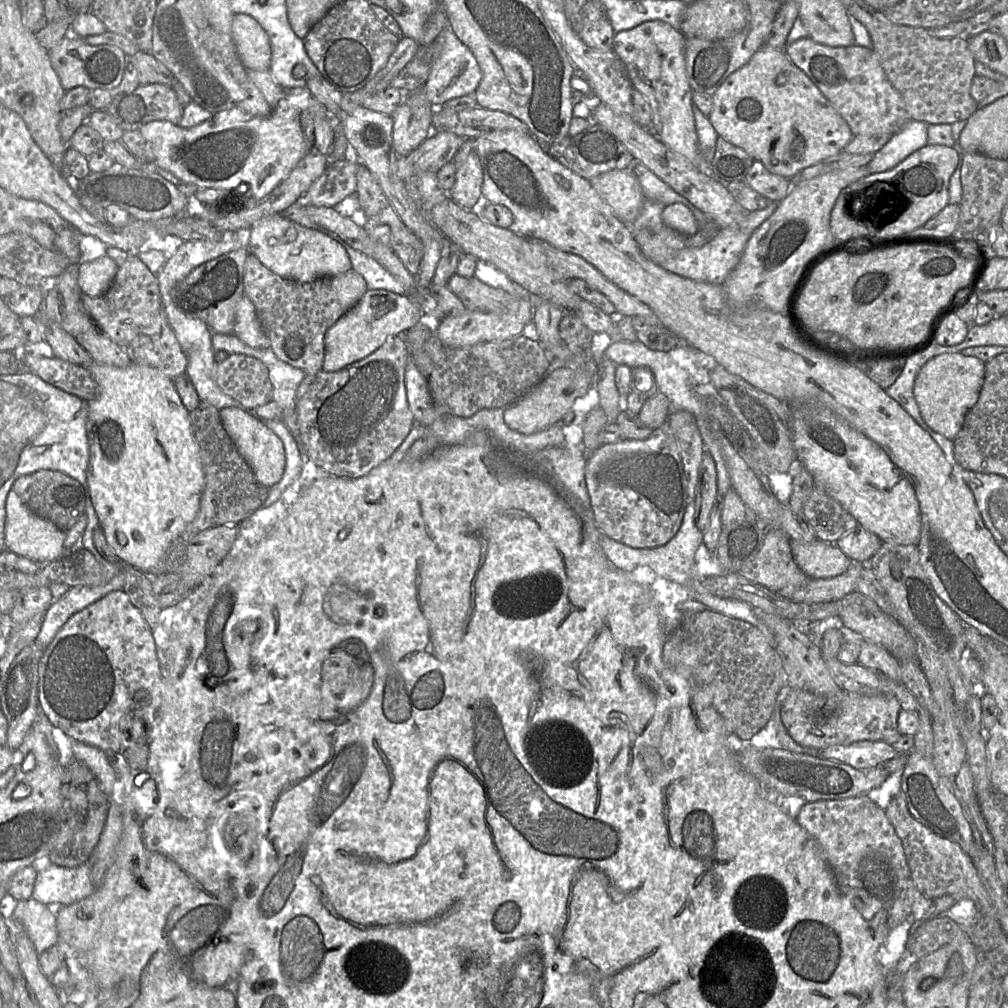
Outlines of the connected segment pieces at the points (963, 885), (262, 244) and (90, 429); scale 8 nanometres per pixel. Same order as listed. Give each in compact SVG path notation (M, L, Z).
M901 791L891 799L885 813L902 843L911 878L919 893L928 899L943 895L951 895L955 901L967 898L975 903L980 914L996 918L995 908L972 859L957 843L937 835L916 820L911 815Z
M273 214L257 220L250 227L250 253L275 274L298 282L310 282L336 276L352 268L345 248L328 235L304 227L283 214Z
M93 362L86 368L92 374L99 386L98 397L90 401L85 401L88 405L87 433L90 452L87 481L92 504L99 519L99 526L104 532L108 545L117 555L119 561L148 575L154 575L157 572L165 572L162 560L169 547L174 541L180 539L180 535L195 518L200 507L200 501L205 487L205 474L200 457L200 448L192 432L189 411L185 408L177 393L174 382L154 367L131 363L127 367L120 368Z

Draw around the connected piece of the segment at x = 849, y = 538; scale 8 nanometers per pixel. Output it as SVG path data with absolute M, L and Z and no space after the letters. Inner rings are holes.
M857 525L833 544L852 561L868 562L879 549L881 543L882 541L876 535Z

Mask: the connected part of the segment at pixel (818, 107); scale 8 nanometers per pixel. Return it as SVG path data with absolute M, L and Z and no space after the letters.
M766 44L763 45L744 66L733 72L712 95L712 98L713 108L708 117L718 135L735 146L744 149L754 158L754 160L762 162L766 169L771 173L783 176L790 180L796 180L797 176L805 168L815 165L843 151L854 137L844 118L837 112L807 74L791 61L786 55L785 50L775 49Z

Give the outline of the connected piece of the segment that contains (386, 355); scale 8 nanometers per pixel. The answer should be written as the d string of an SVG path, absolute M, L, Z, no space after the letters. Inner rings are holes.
M401 335L389 337L367 357L344 368L305 374L296 392L296 413L303 445L303 455L331 476L359 478L388 460L414 426L407 400L405 370L409 361L408 346Z

